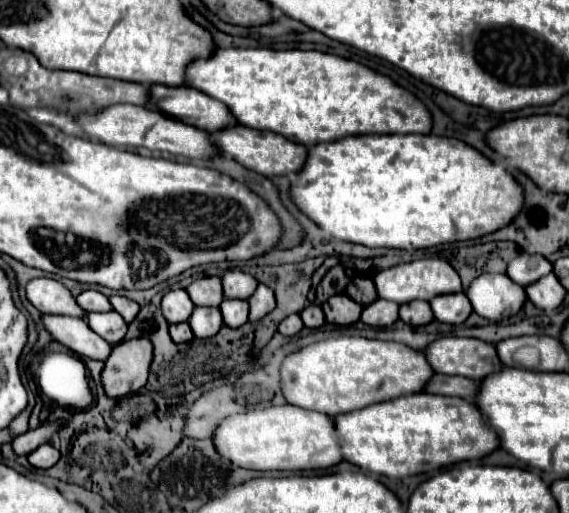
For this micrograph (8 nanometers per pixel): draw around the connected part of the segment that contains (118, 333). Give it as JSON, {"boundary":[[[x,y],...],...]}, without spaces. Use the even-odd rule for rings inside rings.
{"boundary":[[[115,311],[109,313],[89,313],[87,315],[87,325],[99,335],[103,337],[107,343],[121,343],[127,331],[127,323],[125,319],[121,319],[121,315],[117,315]]]}

